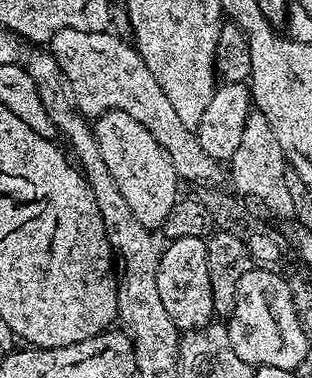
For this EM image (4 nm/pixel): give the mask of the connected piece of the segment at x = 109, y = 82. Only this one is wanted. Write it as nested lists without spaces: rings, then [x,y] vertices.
[[[67,28],[58,30],[58,34],[51,38],[51,54],[58,66],[62,66],[62,74],[70,78],[70,86],[74,86],[78,110],[89,118],[114,110],[130,114],[130,118],[134,118],[134,122],[142,122],[142,126],[154,134],[162,150],[170,154],[170,162],[181,181],[201,180],[199,183],[204,186],[219,185],[221,161],[210,158],[210,154],[202,150],[195,131],[178,118],[174,106],[170,106],[166,94],[162,94],[162,86],[158,86],[154,74],[150,74],[135,47],[127,39],[119,40],[112,35],[111,31],[87,32]]]

